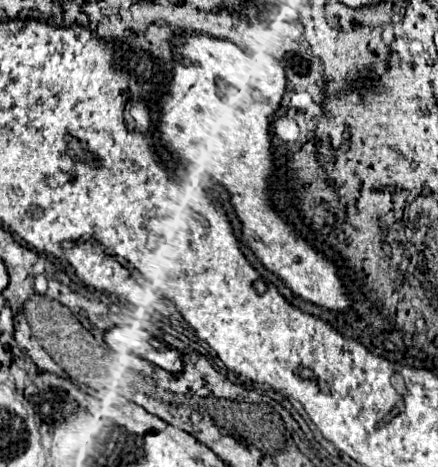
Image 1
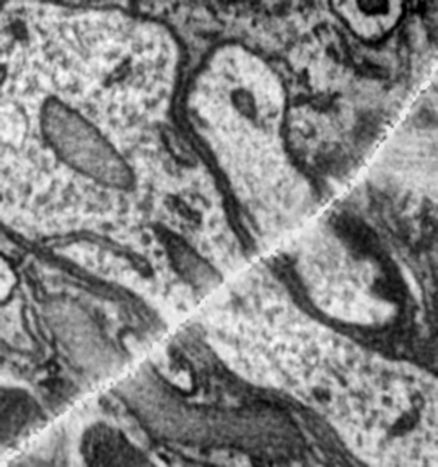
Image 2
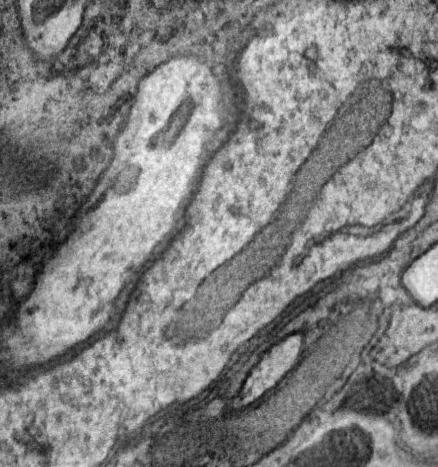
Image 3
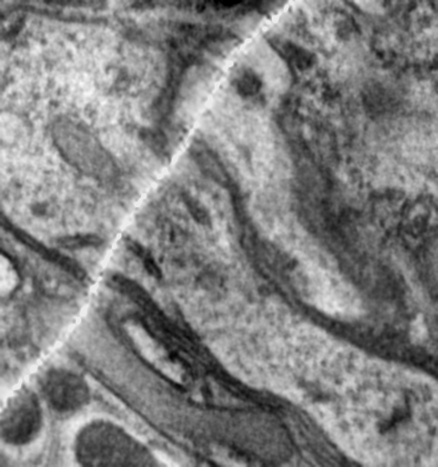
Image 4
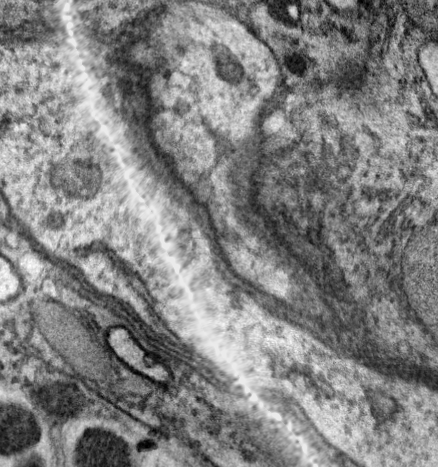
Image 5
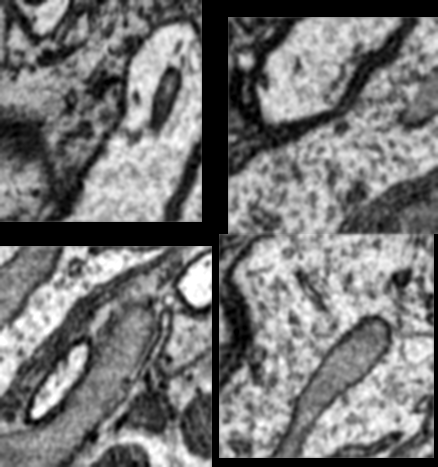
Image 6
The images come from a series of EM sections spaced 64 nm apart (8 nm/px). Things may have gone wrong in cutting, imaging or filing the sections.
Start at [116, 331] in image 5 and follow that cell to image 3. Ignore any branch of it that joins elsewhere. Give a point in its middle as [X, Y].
[282, 356]

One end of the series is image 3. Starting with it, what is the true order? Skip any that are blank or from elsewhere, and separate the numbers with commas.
3, 6, 2, 4, 1, 5

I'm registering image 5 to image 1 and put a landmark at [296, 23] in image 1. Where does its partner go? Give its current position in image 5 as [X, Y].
[297, 24]

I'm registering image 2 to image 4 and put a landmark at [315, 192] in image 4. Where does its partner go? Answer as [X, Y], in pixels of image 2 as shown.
[302, 200]

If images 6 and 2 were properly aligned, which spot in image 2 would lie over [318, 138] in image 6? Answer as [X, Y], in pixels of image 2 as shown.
[350, 350]

